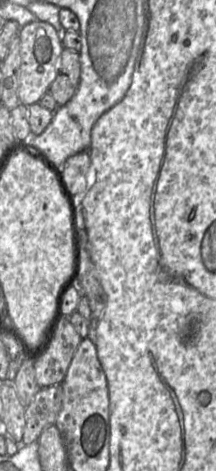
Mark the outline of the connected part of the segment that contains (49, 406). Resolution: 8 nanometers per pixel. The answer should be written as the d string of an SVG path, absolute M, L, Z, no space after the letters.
M54 384L39 389L25 410L24 445L30 445L38 440L46 427L55 425L62 408L62 399L61 384Z

